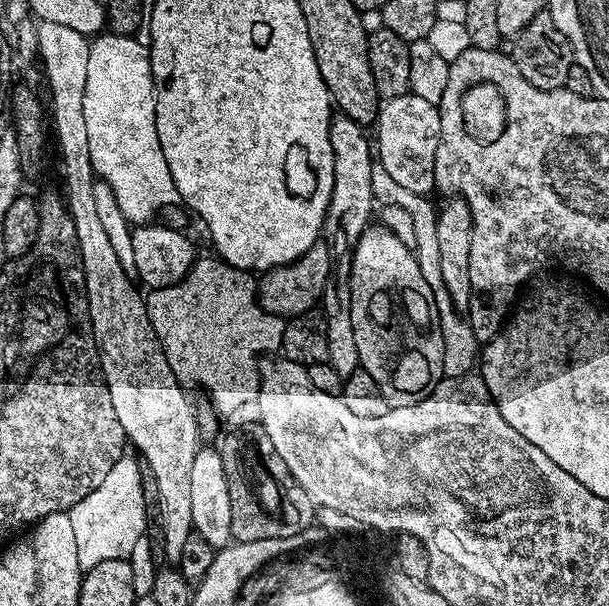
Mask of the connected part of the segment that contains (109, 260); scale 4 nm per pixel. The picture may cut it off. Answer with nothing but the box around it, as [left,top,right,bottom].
[37,22,201,564]

